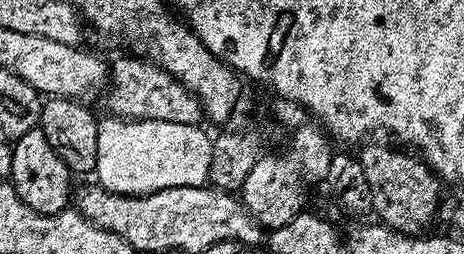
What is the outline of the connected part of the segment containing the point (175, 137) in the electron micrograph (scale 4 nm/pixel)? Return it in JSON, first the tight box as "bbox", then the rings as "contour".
{"bbox":[96,117,212,195],"contour":[[[106,117],[99,122],[96,141],[97,182],[116,195],[148,195],[169,187],[201,187],[209,180],[212,139],[198,125]]]}

